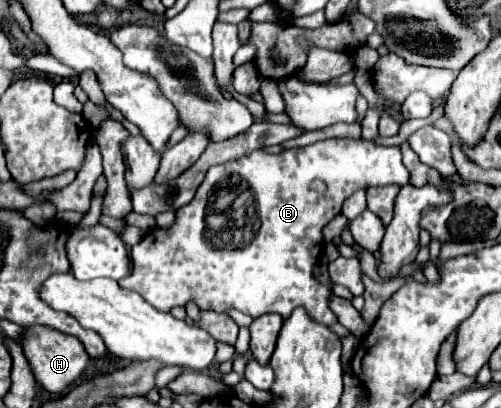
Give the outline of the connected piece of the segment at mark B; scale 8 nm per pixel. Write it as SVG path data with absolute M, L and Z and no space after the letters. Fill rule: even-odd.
M325 139L301 149L287 149L279 155L269 155L259 149L237 161L215 165L207 171L193 201L175 213L175 225L165 229L153 227L149 241L139 241L131 249L133 269L119 285L137 291L147 303L165 313L177 305L185 307L191 301L201 311L227 313L229 309L237 309L253 319L265 313L279 313L287 319L295 307L303 307L313 321L329 327L333 321L337 323L337 317L329 309L331 289L323 287L313 277L313 265L323 249L321 229L341 213L343 201L357 189L391 183L399 187L409 183L399 147L375 145L365 139Z

